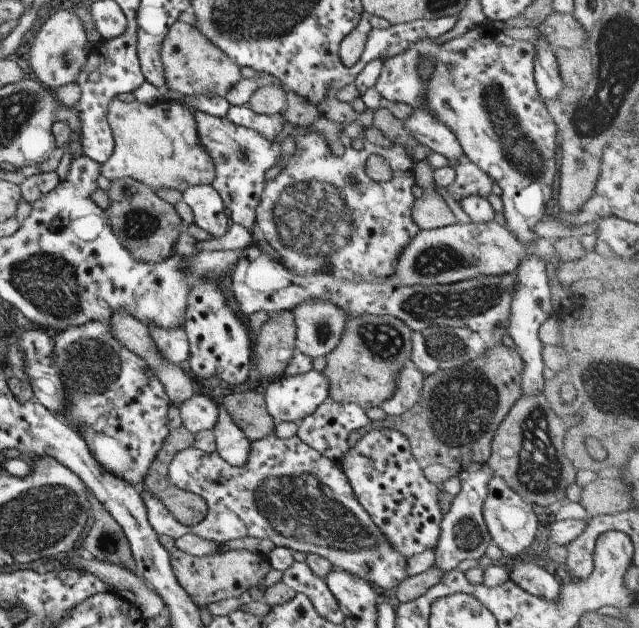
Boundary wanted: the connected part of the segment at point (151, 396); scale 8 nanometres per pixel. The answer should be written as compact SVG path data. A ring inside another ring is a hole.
M108 319L50 332L54 346L53 362L59 369L67 398L66 415L59 417L82 435L92 455L106 471L141 489L152 462L169 434L167 413L172 401L155 371L144 359L123 346L112 331Z

